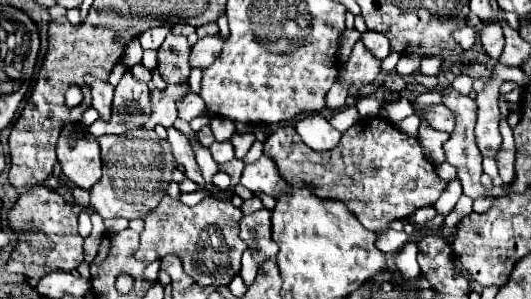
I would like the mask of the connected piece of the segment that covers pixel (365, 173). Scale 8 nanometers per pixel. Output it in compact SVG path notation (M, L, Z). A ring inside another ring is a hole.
M373 117L373 119L361 119L351 129L347 129L341 137L341 143L331 151L311 151L301 139L295 127L277 127L265 141L265 151L279 163L279 171L287 175L287 181L295 187L307 187L317 195L319 199L331 199L341 201L345 207L361 221L363 227L369 231L387 231L389 223L395 219L405 219L413 215L419 207L433 205L439 195L445 191L447 183L439 179L435 173L435 165L427 161L423 155L419 141L411 139L409 135L401 133L397 127L393 127L389 121Z

